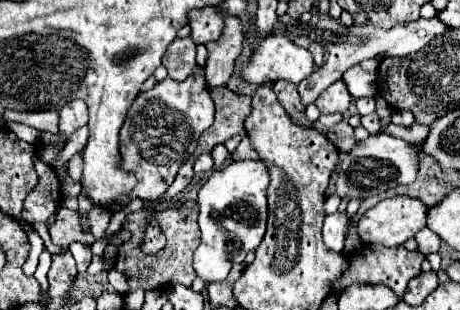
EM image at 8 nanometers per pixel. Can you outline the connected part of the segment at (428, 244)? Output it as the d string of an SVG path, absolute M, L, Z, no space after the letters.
M429 228L419 230L419 234L415 234L415 240L419 244L419 252L423 252L425 256L431 254L431 252L439 252L441 238L433 230L429 230Z

